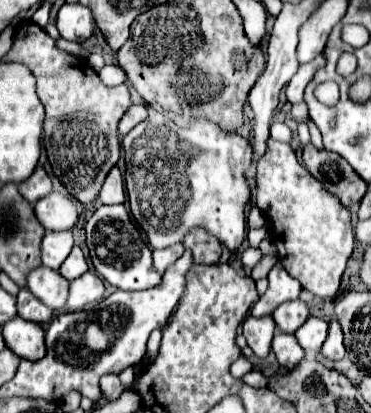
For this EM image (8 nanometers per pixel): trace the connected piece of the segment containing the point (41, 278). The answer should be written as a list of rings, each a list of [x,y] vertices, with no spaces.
[[[37,267],[29,273],[27,289],[39,299],[49,305],[53,311],[61,311],[65,301],[67,301],[67,291],[69,291],[69,281],[61,277],[61,273],[49,269],[49,267]]]

